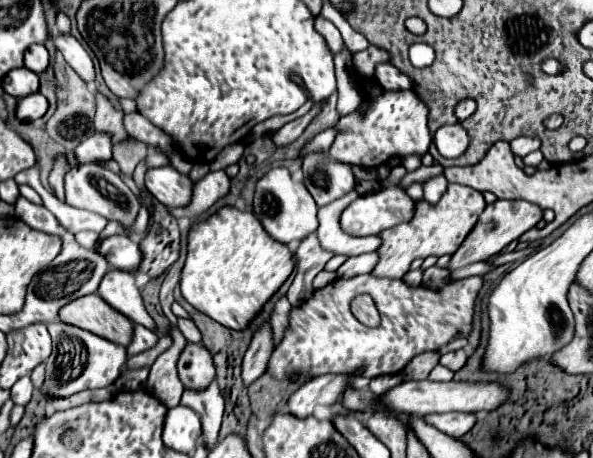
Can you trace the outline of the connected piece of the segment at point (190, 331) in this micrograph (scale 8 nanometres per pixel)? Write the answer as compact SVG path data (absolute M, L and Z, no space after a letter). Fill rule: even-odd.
M178 319L178 327L180 327L182 335L186 337L186 341L192 341L192 343L200 343L202 341L200 331L194 327L194 323L190 319Z

